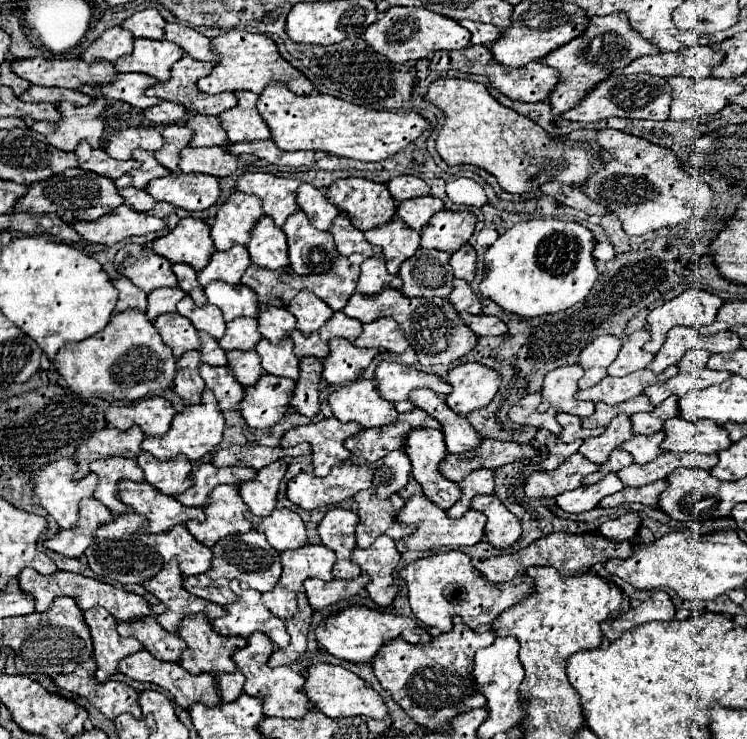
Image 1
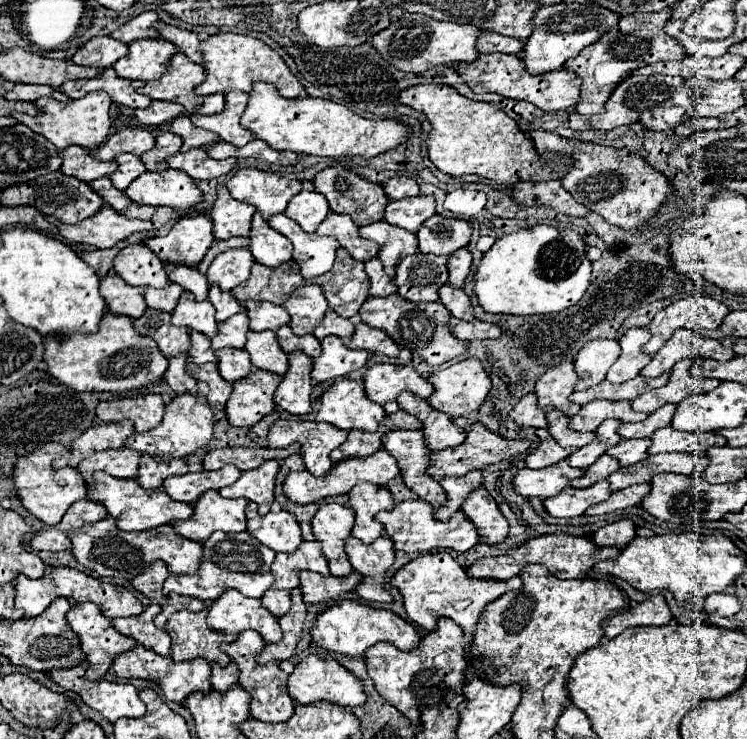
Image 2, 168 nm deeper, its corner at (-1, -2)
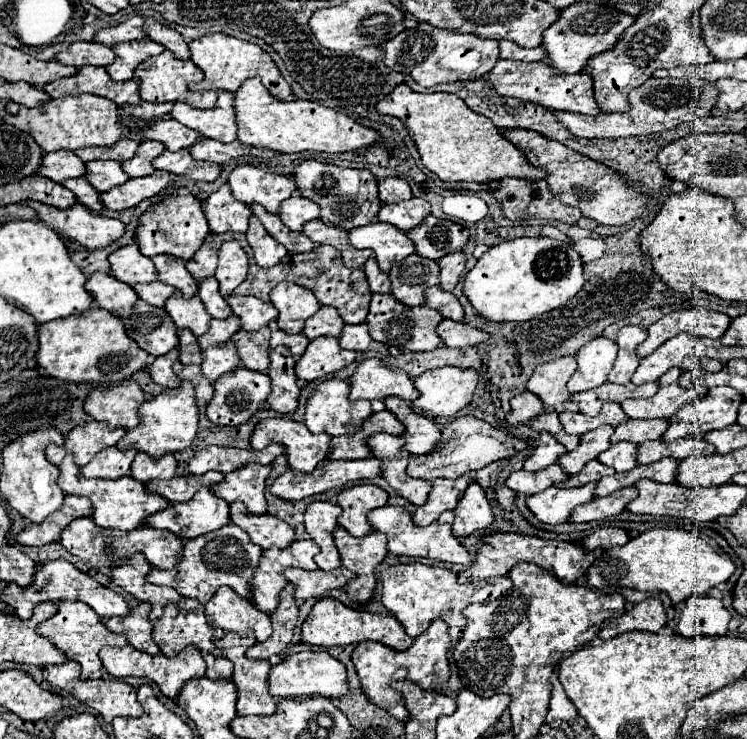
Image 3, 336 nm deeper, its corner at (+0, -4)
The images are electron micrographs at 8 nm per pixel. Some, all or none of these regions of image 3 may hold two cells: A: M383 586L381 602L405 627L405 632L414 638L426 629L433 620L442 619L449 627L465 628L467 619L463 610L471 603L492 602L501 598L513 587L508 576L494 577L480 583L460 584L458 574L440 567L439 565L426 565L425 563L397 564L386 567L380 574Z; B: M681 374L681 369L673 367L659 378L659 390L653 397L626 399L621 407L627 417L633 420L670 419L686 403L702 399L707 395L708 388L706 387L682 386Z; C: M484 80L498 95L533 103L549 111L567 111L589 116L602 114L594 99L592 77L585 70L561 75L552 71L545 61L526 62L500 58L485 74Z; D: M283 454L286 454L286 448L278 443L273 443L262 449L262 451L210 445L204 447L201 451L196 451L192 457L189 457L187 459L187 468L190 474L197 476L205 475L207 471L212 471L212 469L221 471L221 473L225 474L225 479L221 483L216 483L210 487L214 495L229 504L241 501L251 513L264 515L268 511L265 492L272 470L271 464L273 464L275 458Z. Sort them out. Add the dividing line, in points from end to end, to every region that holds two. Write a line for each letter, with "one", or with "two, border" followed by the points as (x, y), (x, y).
A: one
B: one
C: one
D: two, border (270, 464), (253, 462), (244, 464), (225, 474)

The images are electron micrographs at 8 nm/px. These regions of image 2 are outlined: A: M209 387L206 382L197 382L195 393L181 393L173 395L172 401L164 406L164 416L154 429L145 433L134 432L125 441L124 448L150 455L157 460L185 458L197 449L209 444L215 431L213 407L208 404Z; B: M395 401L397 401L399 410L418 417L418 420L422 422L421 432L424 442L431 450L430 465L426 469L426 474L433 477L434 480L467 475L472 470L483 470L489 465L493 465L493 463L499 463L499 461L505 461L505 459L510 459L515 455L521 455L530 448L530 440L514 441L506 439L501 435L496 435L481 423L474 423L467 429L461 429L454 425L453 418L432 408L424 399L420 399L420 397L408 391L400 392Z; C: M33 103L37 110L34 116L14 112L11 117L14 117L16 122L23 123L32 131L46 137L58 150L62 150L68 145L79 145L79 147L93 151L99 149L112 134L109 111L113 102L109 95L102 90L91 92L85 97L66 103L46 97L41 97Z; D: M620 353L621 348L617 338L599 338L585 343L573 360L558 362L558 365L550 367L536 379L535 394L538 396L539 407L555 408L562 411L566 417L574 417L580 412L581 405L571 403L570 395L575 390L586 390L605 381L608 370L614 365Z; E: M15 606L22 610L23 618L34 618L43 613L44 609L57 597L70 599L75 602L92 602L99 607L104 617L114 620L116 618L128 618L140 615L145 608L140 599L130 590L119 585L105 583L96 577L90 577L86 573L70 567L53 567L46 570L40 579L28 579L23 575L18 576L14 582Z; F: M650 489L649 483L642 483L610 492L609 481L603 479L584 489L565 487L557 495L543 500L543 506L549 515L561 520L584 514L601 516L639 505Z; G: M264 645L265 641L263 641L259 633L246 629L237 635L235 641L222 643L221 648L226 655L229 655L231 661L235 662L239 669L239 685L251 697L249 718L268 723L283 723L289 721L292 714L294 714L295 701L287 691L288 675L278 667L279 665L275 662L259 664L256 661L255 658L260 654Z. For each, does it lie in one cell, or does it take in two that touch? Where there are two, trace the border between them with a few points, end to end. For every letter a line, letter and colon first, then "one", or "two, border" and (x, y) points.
A: one
B: two, border (465, 429), (465, 437), (461, 443), (431, 452)
C: one
D: two, border (573, 360), (577, 375), (575, 389)
E: one
F: two, border (611, 492), (604, 500), (591, 505), (585, 513)
G: one

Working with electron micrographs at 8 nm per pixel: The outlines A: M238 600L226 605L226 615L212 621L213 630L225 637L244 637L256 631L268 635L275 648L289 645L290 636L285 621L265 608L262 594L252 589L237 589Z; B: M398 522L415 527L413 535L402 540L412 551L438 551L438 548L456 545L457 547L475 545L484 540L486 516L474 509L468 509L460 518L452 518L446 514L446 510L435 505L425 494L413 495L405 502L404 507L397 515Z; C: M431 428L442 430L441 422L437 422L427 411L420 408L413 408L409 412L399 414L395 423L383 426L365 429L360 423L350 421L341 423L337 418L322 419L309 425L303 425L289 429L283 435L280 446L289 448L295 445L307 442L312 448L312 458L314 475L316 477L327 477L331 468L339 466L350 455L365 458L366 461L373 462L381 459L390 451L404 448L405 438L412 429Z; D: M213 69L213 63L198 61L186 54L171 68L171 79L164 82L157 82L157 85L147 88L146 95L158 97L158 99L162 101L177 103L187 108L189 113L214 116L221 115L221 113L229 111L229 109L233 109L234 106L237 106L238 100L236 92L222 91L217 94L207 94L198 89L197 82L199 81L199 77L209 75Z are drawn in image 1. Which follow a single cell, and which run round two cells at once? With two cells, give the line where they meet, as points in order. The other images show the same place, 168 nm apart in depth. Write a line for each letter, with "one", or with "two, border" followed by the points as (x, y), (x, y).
A: one
B: one
C: two, border (363, 429), (350, 436), (344, 442), (344, 446), (352, 454)
D: one

